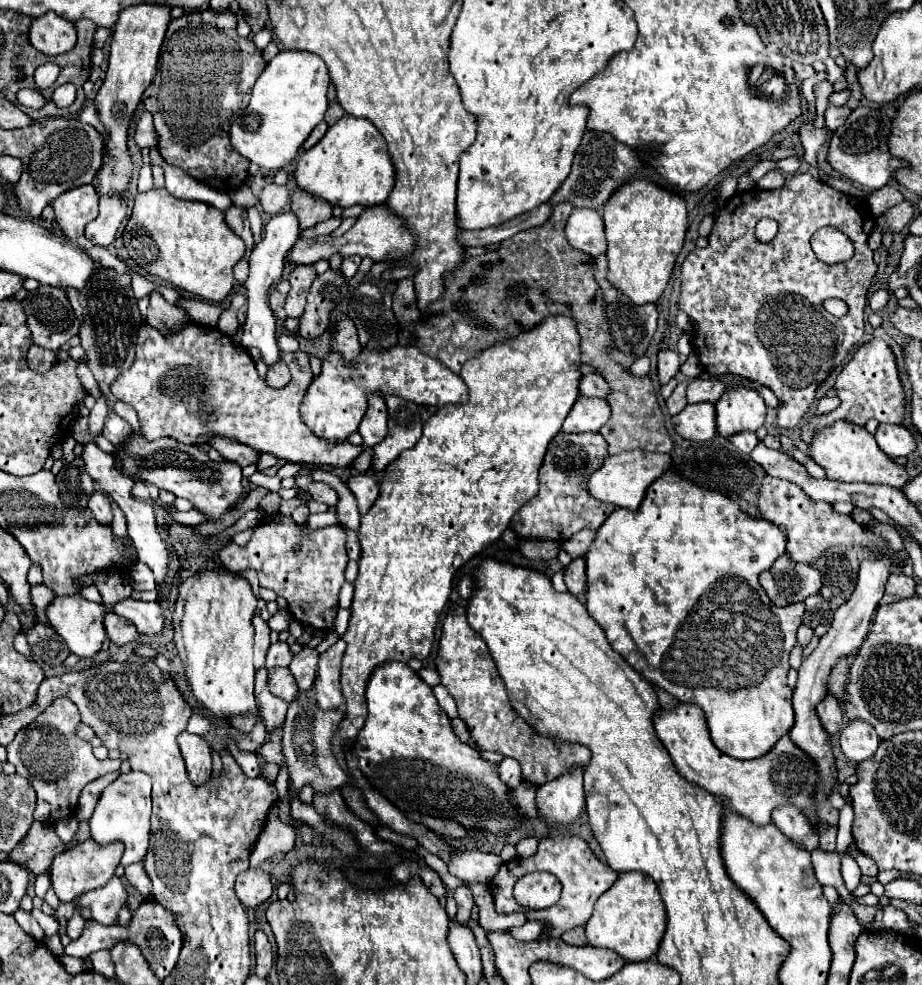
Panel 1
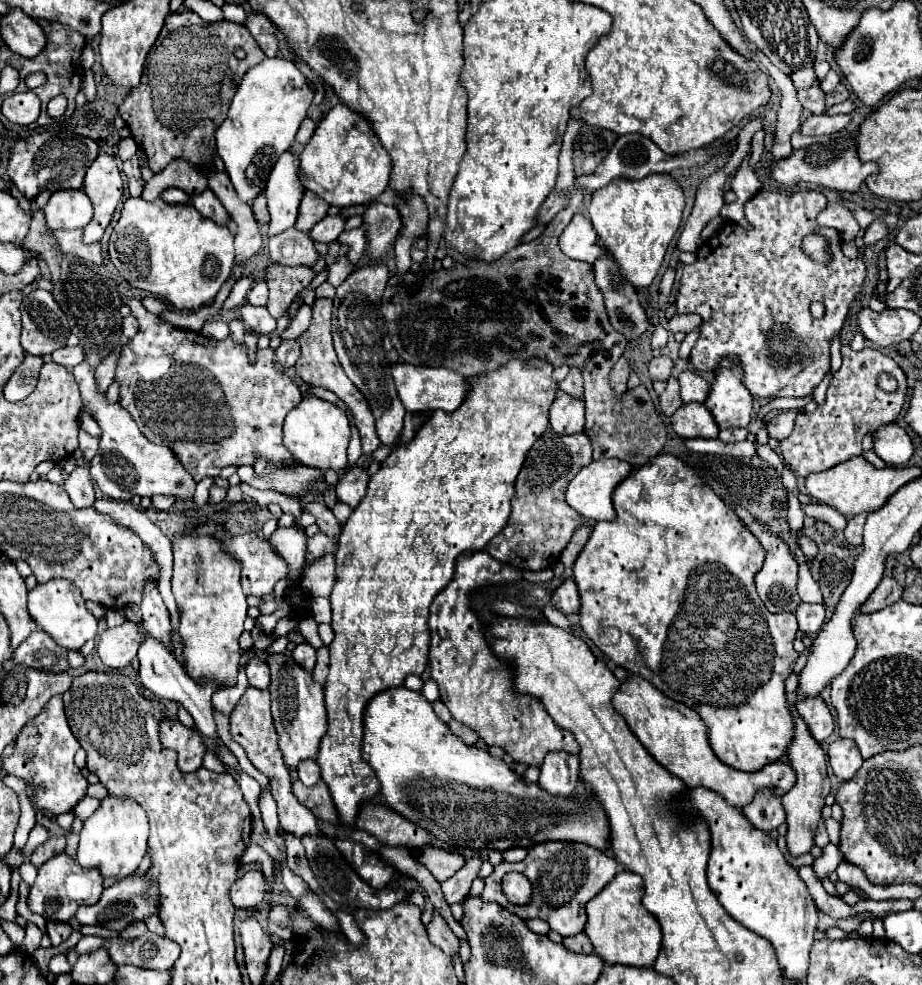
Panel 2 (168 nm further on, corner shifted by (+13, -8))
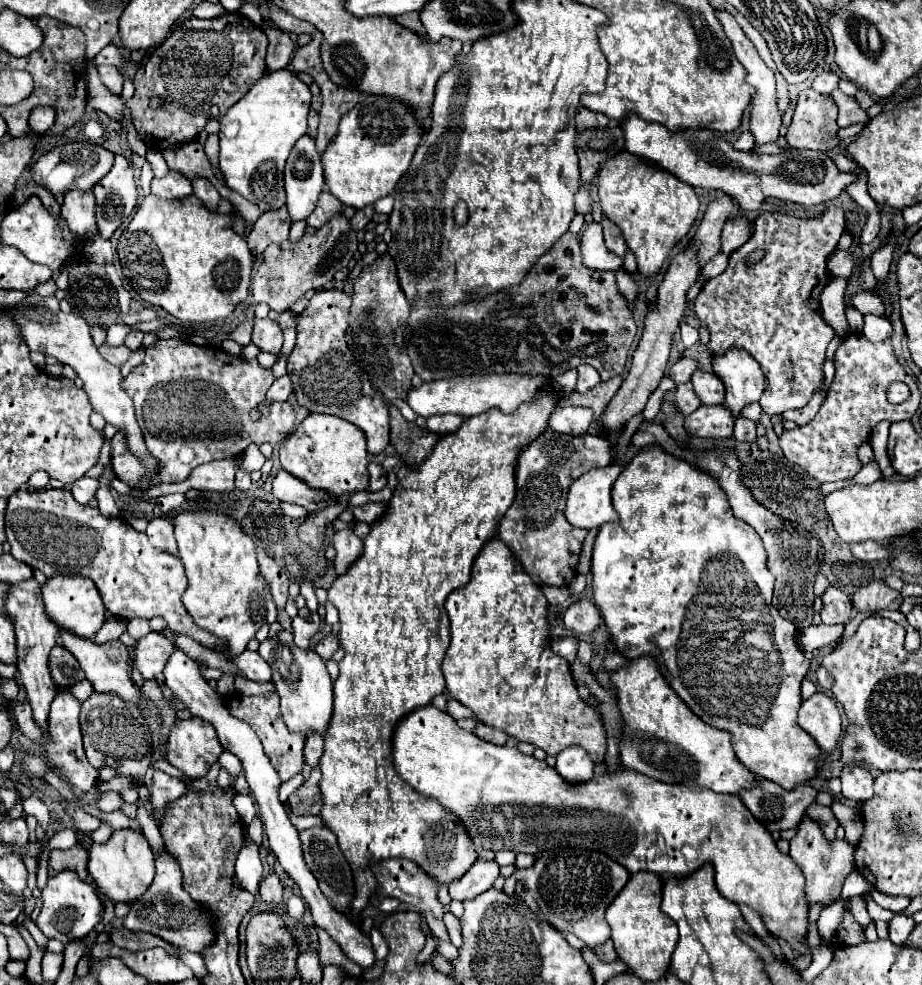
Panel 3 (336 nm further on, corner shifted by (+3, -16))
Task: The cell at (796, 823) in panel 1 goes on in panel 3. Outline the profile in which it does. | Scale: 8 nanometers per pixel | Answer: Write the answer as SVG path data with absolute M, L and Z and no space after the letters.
M756 778L758 786L740 792L740 800L770 832L796 828L806 808L816 800L818 790L808 784L800 784L792 790L780 788L774 782Z

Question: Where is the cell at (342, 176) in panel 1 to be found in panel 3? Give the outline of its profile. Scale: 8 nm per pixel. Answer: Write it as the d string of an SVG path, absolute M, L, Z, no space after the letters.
M364 94L362 102L342 116L336 136L322 154L328 192L352 208L364 208L388 196L408 170L422 136L420 124L402 102Z

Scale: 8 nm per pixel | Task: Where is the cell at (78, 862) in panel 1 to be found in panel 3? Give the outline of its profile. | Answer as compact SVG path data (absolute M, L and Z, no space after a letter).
M60 872L56 876L52 876L48 880L48 884L42 890L42 908L40 914L36 918L36 926L44 932L46 938L56 938L64 944L68 944L70 940L80 940L84 936L88 936L94 926L102 920L104 916L104 904L102 900L96 896L94 888L80 880L76 876L76 872Z

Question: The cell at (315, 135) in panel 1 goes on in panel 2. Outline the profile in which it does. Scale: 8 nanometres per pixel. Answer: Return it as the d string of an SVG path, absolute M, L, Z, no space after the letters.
M304 118L304 120L302 120L302 124L300 124L300 128L298 128L296 142L300 142L300 144L306 144L306 142L312 138L312 132L314 132L314 128L316 128L316 124L314 124L310 118Z

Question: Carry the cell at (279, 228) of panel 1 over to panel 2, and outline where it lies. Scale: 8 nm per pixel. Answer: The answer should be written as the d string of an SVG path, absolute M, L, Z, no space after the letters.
M286 150L278 158L266 184L268 210L272 218L268 224L268 236L276 236L294 226L304 192L306 188L300 180L300 160L292 154L292 150Z

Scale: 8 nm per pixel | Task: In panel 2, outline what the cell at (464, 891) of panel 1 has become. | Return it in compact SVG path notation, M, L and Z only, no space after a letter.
M474 856L470 860L466 860L466 864L452 878L442 882L442 892L444 892L446 902L462 902L468 896L470 884L480 872L480 864L482 864L482 860Z

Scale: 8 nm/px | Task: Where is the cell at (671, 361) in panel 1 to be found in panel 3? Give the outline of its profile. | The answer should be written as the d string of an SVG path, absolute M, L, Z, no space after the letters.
M682 358L682 360L678 360L676 364L672 364L668 376L670 376L676 384L688 382L696 368L698 368L698 362L696 362L696 360L692 360L692 358Z

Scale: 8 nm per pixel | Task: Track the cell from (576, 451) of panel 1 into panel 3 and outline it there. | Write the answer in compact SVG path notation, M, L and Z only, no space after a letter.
M546 430L520 454L516 468L516 500L500 522L498 538L510 548L536 584L568 586L574 578L586 530L572 528L564 516L568 488L580 474L608 466L612 454L612 444L606 438L592 434L568 436L552 430Z

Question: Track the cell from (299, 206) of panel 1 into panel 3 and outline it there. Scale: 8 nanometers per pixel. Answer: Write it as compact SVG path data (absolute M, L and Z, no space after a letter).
M322 190L318 206L308 216L306 224L312 228L322 228L324 224L328 224L328 220L332 220L332 216L340 216L342 212L344 212L344 206L340 204L340 200L336 200L328 190Z

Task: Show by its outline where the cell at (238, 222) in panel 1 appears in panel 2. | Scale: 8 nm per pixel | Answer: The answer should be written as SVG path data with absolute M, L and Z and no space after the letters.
M206 188L206 190L200 192L200 194L194 194L190 200L192 200L192 206L194 206L202 216L206 216L206 218L210 218L210 220L214 220L214 222L218 222L218 224L226 224L226 222L230 220L226 208L222 206L222 202L216 198L216 194L214 194L210 188Z

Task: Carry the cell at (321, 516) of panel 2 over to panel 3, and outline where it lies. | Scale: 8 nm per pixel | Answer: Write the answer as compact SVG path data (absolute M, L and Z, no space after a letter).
M344 528L344 530L338 530L334 534L334 540L332 540L334 548L336 548L336 558L334 558L334 570L336 574L344 574L346 568L360 556L362 552L362 540L350 530L350 528Z

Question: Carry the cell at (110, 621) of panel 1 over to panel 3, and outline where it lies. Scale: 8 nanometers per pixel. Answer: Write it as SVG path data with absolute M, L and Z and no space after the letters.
M150 632L144 638L136 640L132 668L138 670L146 680L162 674L166 658L172 654L172 644L160 636L160 632Z

